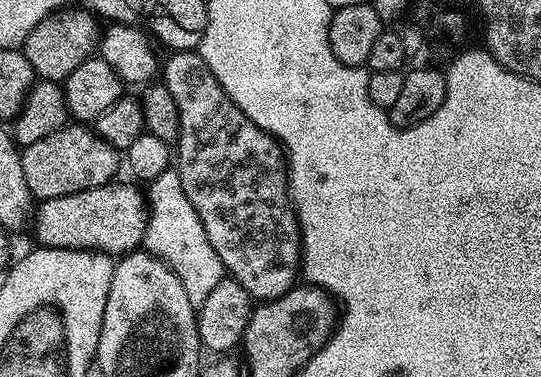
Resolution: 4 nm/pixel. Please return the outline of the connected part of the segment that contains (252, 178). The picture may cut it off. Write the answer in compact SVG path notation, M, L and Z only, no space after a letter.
M179 50L173 52L171 57L172 63L166 64L163 71L161 68L160 79L169 95L175 100L177 113L180 115L181 131L178 133L178 140L176 142L176 168L180 175L181 186L184 189L185 195L188 196L188 201L192 203L192 207L196 208L197 214L200 215L200 221L204 223L204 231L208 235L208 241L212 243L216 255L220 255L220 263L223 270L229 274L233 281L240 283L240 287L244 287L244 291L248 291L251 298L257 299L259 302L274 301L277 297L282 297L286 294L288 290L295 288L297 281L294 280L299 280L300 277L300 234L298 231L298 221L294 216L293 208L289 202L289 192L286 188L283 150L272 136L256 127L232 103L230 97L220 87L219 81L212 75L211 69L204 63L199 52Z

